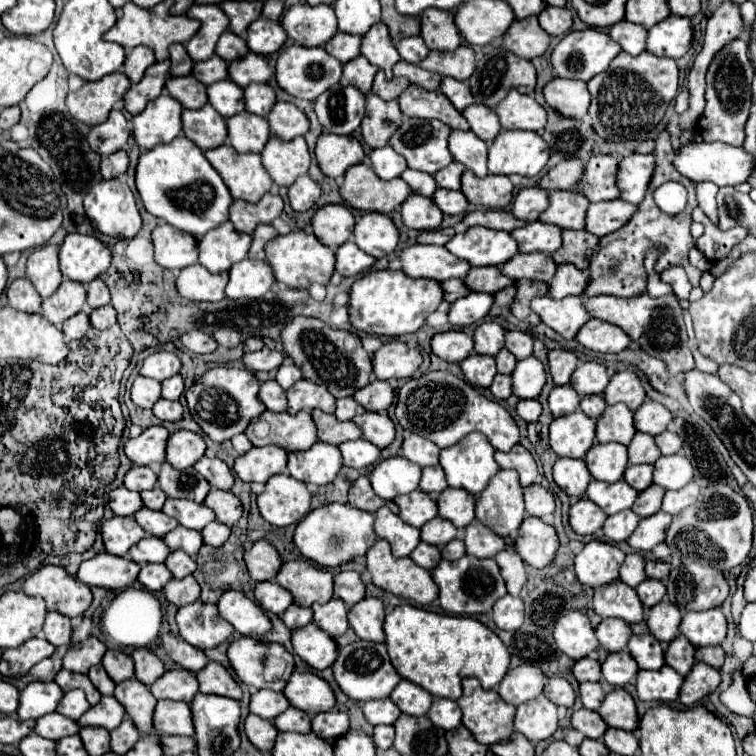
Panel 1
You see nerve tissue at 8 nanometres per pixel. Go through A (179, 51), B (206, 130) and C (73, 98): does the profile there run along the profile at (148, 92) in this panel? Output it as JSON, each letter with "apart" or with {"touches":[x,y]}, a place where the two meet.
{"A":{"touches":[169,66]},"B":"apart","C":{"touches":[126,91]}}

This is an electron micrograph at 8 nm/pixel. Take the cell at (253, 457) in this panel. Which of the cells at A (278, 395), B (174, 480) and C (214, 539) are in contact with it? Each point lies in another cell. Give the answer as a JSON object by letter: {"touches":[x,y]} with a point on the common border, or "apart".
{"A":"apart","B":"apart","C":"apart"}

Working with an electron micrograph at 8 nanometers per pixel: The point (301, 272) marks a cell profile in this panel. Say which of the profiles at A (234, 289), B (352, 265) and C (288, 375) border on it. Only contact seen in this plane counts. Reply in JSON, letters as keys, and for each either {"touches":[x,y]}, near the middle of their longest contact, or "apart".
{"A":{"touches":[270,266]},"B":{"touches":[335,260]},"C":"apart"}

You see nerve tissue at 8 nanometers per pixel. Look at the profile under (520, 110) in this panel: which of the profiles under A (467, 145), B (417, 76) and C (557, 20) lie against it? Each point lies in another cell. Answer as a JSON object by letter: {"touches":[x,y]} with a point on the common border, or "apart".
{"A":"apart","B":"apart","C":"apart"}

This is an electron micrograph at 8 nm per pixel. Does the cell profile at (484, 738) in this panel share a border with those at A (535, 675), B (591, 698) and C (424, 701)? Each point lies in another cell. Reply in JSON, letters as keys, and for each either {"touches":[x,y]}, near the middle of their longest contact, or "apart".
{"A":{"touches":[503,699]},"B":"apart","C":"apart"}

